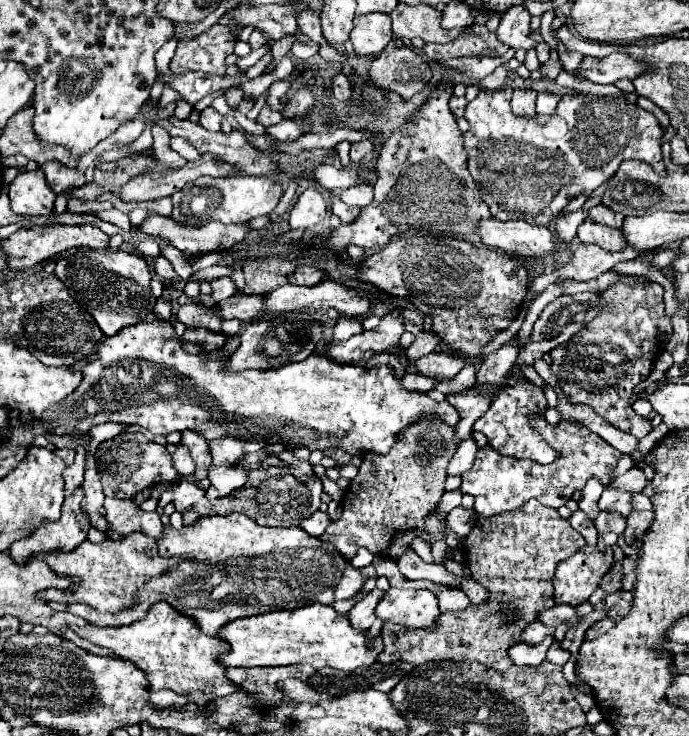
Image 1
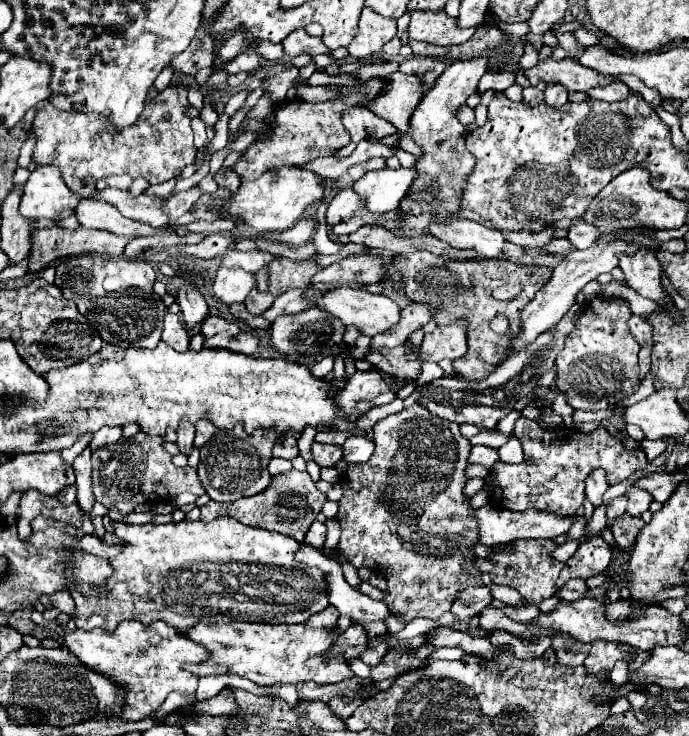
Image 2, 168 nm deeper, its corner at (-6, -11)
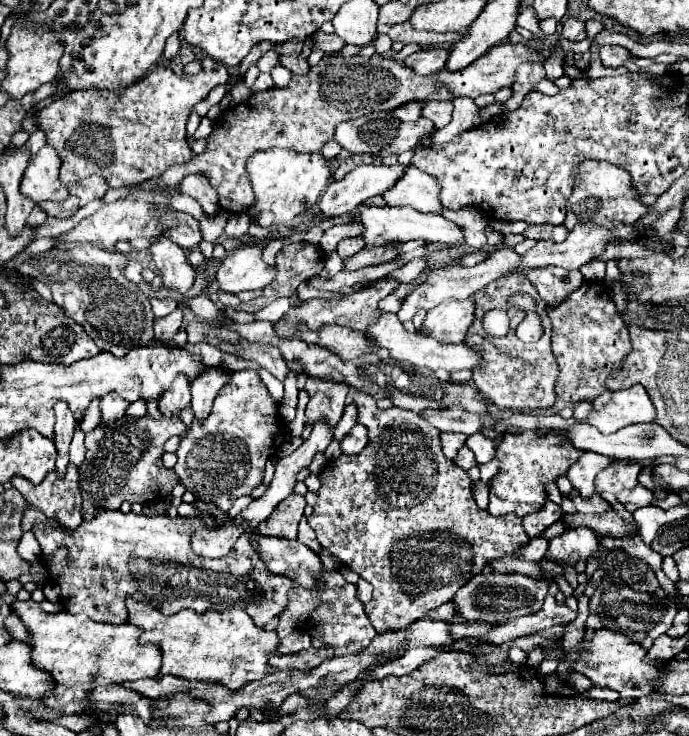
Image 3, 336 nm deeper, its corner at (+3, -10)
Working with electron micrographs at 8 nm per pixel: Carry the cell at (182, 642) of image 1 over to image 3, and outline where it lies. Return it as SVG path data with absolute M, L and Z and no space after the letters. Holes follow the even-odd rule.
M15 600L11 608L21 616L31 632L29 644L33 646L33 664L53 674L57 688L45 694L43 703L60 716L83 715L91 706L93 684L121 684L139 678L157 678L161 668L161 652L155 644L139 644L139 626L131 624L101 624L87 618L87 614L49 614L33 600Z

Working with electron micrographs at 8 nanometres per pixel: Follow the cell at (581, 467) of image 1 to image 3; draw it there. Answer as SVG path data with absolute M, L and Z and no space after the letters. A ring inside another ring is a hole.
M521 432L521 434L505 434L503 442L497 446L497 458L501 462L499 466L499 474L489 482L489 508L487 512L491 512L493 516L503 516L503 514L517 514L519 518L531 514L531 512L539 512L543 508L545 502L551 500L551 494L547 490L547 484L557 484L559 476L565 476L569 466L575 464L575 460L579 460L579 456L583 454L583 450L575 448L571 444L569 438L565 438L563 434L543 434L543 432Z

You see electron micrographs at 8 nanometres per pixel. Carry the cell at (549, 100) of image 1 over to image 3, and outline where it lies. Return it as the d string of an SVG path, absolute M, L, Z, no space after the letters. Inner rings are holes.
M557 44L553 46L553 54L547 58L547 62L545 62L545 78L549 80L549 82L555 82L557 78L561 78L563 76L563 58L565 58L565 54L557 48Z

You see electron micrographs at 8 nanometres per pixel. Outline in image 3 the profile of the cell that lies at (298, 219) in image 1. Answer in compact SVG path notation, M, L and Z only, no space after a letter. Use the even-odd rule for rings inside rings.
M357 166L343 180L331 182L321 196L319 208L327 218L343 216L361 202L389 190L403 174L405 166Z

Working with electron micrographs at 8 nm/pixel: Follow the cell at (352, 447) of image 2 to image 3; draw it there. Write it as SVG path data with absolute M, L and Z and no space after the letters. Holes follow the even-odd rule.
M355 424L351 432L341 440L341 450L343 454L355 456L365 448L365 444L367 444L367 430L363 424Z

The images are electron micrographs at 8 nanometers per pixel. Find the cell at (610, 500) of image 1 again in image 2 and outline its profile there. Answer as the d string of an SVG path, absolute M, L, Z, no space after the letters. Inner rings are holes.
M636 489L636 491L632 491L632 495L628 497L628 513L630 515L642 515L648 507L650 507L650 503L652 503L652 497L644 491L644 489Z

